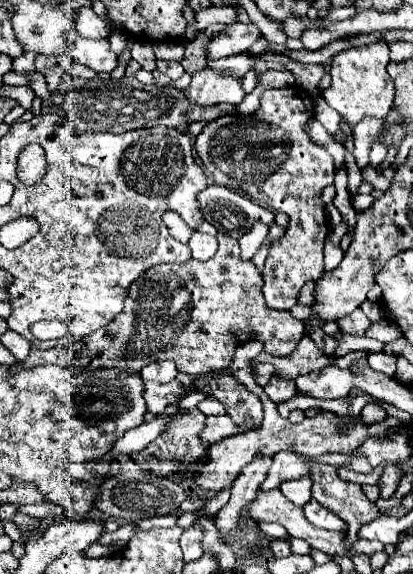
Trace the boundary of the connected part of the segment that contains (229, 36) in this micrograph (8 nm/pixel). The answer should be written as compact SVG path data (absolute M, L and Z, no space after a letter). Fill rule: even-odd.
M253 23L227 25L223 33L217 33L207 41L205 45L207 61L217 61L217 59L225 59L231 55L239 55L247 51L259 37L261 37L261 31Z

